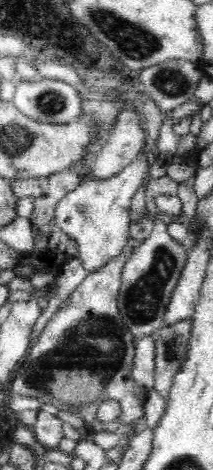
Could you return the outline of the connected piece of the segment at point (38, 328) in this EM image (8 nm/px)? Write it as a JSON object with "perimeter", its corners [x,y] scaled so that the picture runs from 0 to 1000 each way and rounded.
{"perimeter":[[[376,549],[329,551],[329,560],[310,560],[310,568],[291,568],[263,602],[244,606],[225,651],[207,655],[150,694],[136,740],[178,726],[178,713],[197,709],[235,674],[286,655],[296,640],[329,632],[329,626],[390,600],[390,594],[404,594],[413,583],[413,574]]]}

